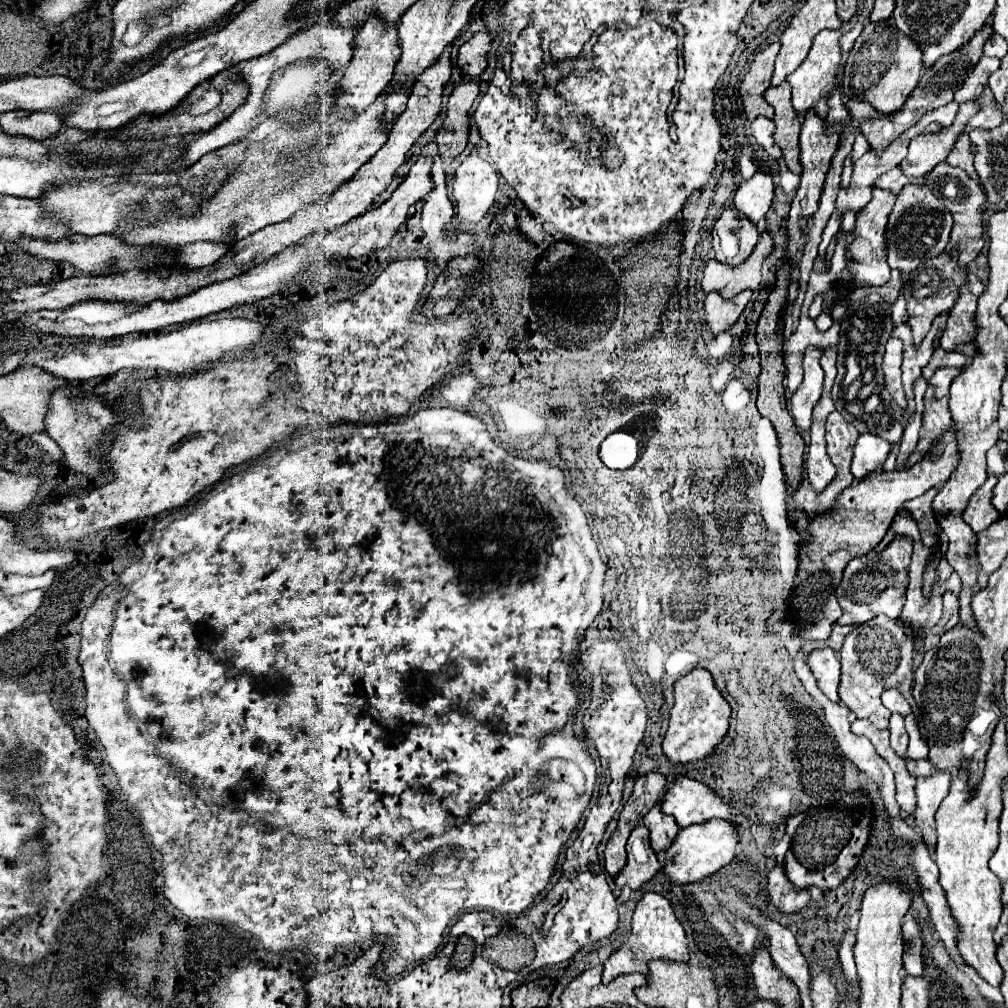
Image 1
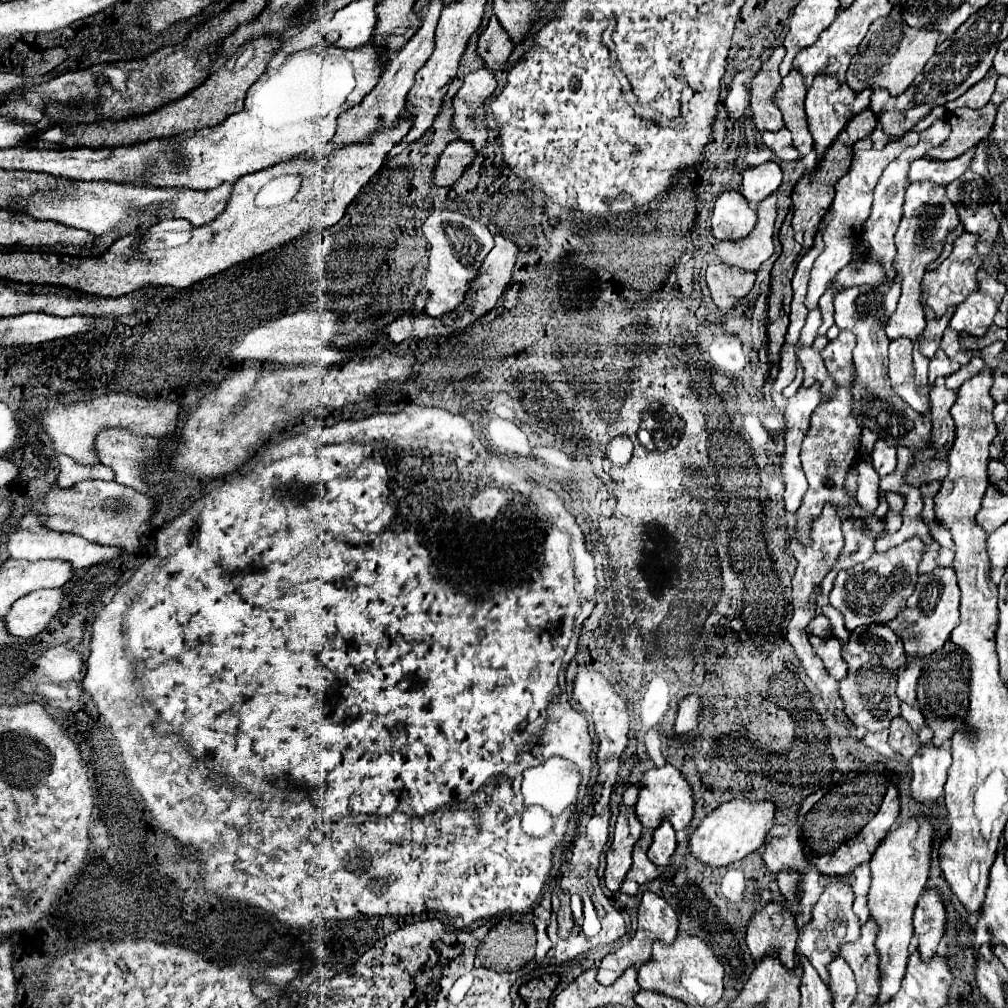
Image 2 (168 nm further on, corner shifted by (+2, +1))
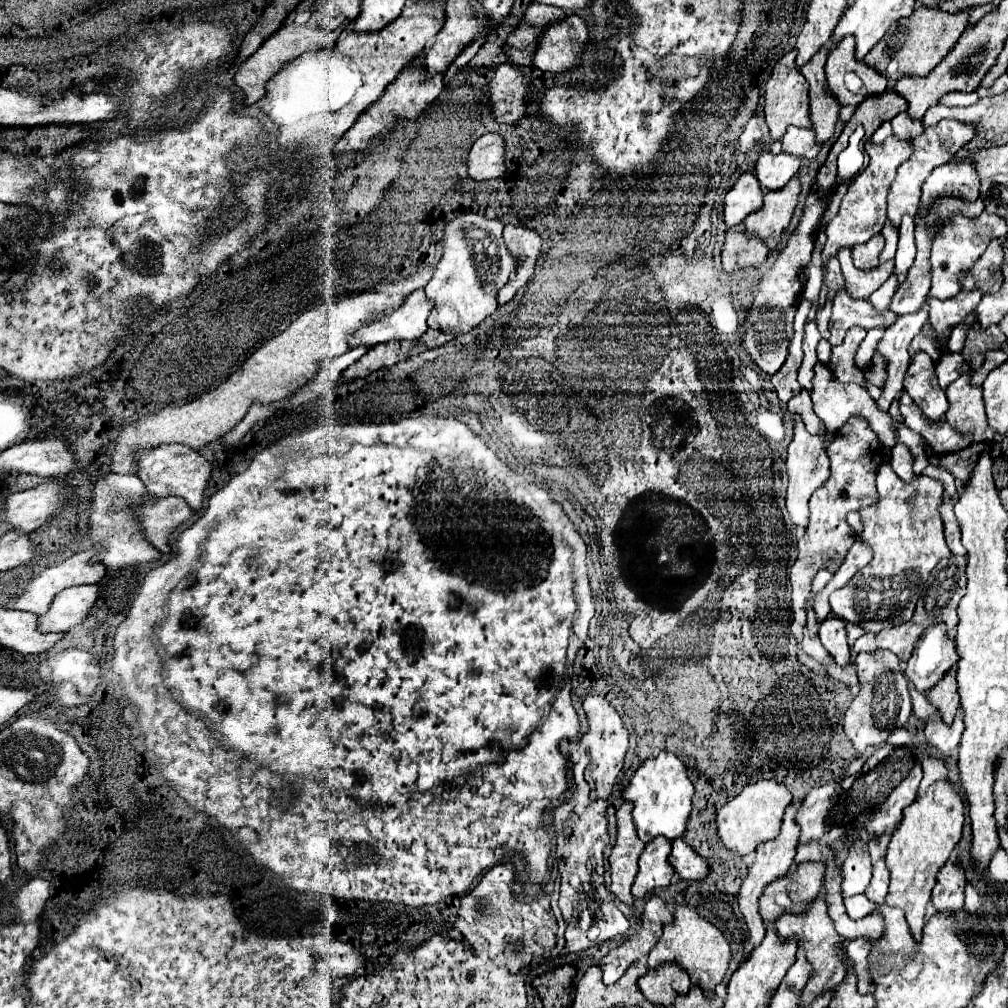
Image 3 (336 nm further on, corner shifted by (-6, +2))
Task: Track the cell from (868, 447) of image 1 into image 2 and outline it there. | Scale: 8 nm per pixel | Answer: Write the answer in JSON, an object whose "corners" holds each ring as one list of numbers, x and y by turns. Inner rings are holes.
{"corners":[[878,441,872,453,874,469,884,477,890,475,896,469,896,447,890,447,886,441]]}

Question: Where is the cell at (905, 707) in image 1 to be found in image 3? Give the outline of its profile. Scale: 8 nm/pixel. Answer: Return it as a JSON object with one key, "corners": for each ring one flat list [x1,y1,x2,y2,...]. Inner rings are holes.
{"corners":[[936,624,926,628,922,638,916,642,912,658,906,666,906,676,918,692,926,692,956,662,958,654,954,648,954,638,948,636,944,624]]}

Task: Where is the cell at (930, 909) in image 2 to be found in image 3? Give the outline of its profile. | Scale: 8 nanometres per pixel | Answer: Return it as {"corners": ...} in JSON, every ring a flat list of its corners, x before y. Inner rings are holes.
{"corners":[[950,866,954,870,938,872,936,886,932,890,932,904,938,912,956,912,964,906,964,886,966,876,960,866]]}

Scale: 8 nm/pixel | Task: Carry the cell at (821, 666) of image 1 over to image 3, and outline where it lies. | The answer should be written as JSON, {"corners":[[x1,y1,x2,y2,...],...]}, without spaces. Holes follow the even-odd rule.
{"corners":[[826,618,820,624,820,642,822,646,832,654,838,666,848,666,850,664,850,648,846,642,846,630,844,622,838,618]]}

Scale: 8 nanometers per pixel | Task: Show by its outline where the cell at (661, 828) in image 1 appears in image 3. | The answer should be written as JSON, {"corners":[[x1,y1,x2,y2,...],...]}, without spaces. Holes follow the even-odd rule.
{"corners":[[682,838,672,842,672,852,668,858,680,878,702,880,706,876,706,860,700,860,700,856]]}

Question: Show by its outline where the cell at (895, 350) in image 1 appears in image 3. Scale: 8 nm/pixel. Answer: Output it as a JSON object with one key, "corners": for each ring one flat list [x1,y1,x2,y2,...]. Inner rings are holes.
{"corners":[[922,350,916,352,906,372,904,390,930,420,938,420,948,410,946,394,936,382,938,380,934,372,934,360,930,360,930,356]]}

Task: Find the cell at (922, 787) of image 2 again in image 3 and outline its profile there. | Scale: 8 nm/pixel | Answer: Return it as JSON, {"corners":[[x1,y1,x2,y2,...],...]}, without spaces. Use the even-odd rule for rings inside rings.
{"corners":[[962,710,958,712,958,716,954,718,954,724,952,726,946,726,942,722,942,718,938,716,938,712,934,714,934,718,926,724,924,728,924,736,928,740,928,744,934,744,936,750,942,754,944,760,952,758,958,742,960,742,960,736,964,732,964,724,962,724]]}

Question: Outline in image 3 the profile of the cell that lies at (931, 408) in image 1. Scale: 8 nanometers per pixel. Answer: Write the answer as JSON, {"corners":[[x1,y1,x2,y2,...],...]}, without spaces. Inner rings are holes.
{"corners":[[968,374,958,376,948,388,948,412,946,412,946,422,960,434,972,432,974,442,986,442,988,436,988,424,986,424,986,414,984,414,984,404,982,404,982,388,970,386]]}

